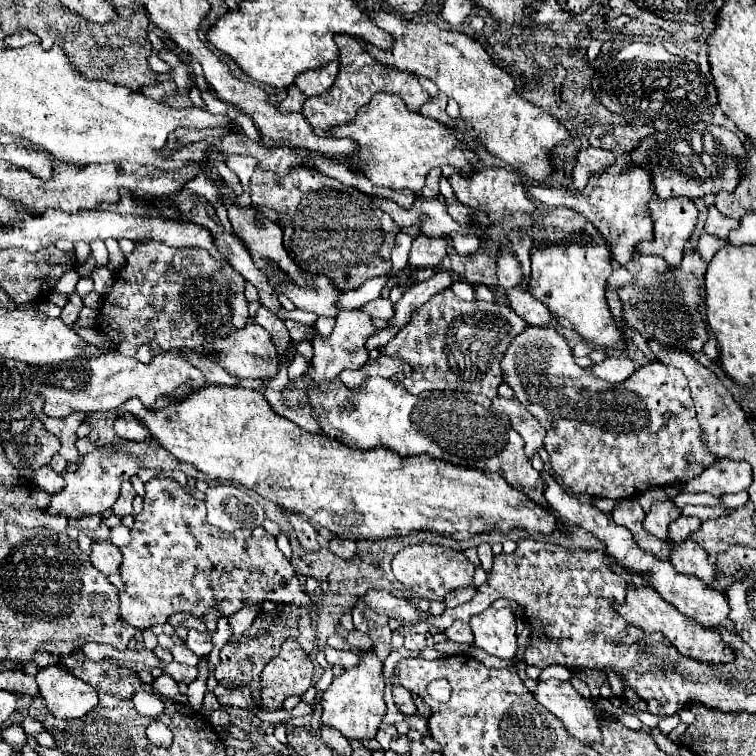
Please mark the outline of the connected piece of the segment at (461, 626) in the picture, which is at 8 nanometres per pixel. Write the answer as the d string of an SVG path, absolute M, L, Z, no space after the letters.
M455 622L451 628L445 630L445 634L447 634L453 642L461 642L461 644L471 644L471 642L473 642L471 626L465 624L465 622Z

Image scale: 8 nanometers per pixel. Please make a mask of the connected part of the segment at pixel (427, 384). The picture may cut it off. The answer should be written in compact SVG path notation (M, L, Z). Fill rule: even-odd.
M445 288L419 306L411 322L381 346L379 352L401 358L411 366L411 376L397 374L391 380L403 384L413 394L429 390L463 390L495 398L497 386L503 382L499 362L509 342L521 334L525 326L525 320L519 318L507 302L465 302L457 298L451 288Z

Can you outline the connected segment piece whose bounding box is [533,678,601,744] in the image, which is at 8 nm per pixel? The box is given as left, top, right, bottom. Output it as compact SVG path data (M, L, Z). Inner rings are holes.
M549 678L539 682L533 692L537 702L553 712L565 726L565 730L581 744L601 742L601 724L597 718L597 706L581 696L571 682Z

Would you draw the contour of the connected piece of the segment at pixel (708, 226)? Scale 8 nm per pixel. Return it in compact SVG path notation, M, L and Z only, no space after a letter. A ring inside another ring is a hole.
M709 206L709 218L705 222L705 232L717 236L717 238L727 238L729 232L737 226L737 220L731 220L727 216L723 216L717 206Z

